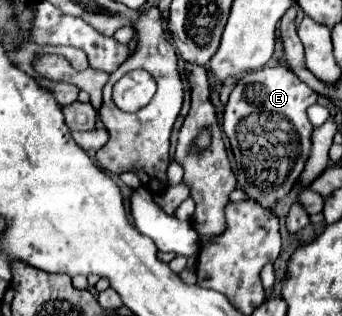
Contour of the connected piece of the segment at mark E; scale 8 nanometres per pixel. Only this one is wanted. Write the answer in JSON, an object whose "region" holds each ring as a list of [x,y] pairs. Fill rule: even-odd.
{"region":[[[282,65],[250,71],[234,81],[222,129],[230,139],[236,159],[238,183],[248,197],[260,201],[264,207],[282,199],[304,171],[314,131],[306,109],[316,101],[318,95]]]}

